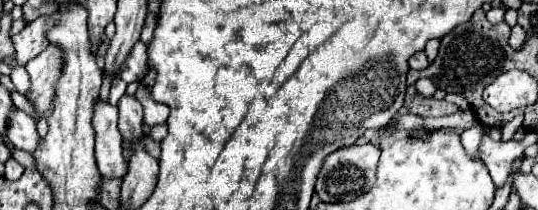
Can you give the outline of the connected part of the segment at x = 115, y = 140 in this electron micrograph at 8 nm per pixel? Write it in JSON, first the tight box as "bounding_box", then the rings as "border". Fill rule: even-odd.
{"bounding_box":[94,100,128,178],"border":[[[98,100],[98,110],[94,112],[94,130],[96,130],[96,160],[104,178],[124,178],[128,164],[122,156],[122,136],[118,130],[118,108],[110,104],[102,104]]]}

